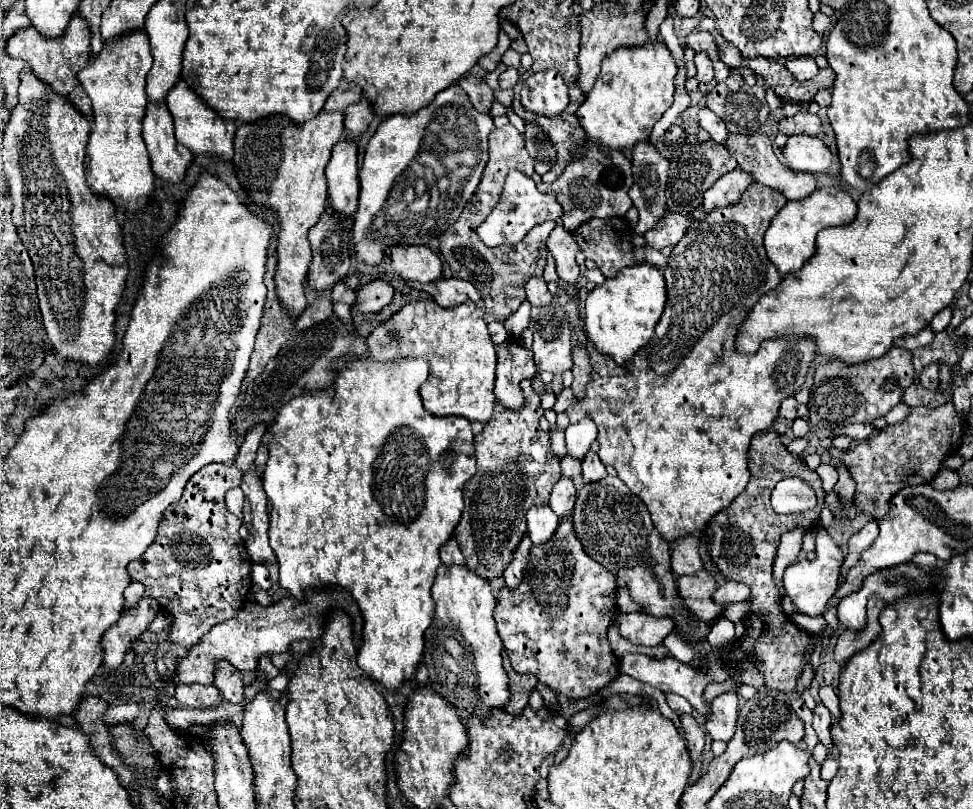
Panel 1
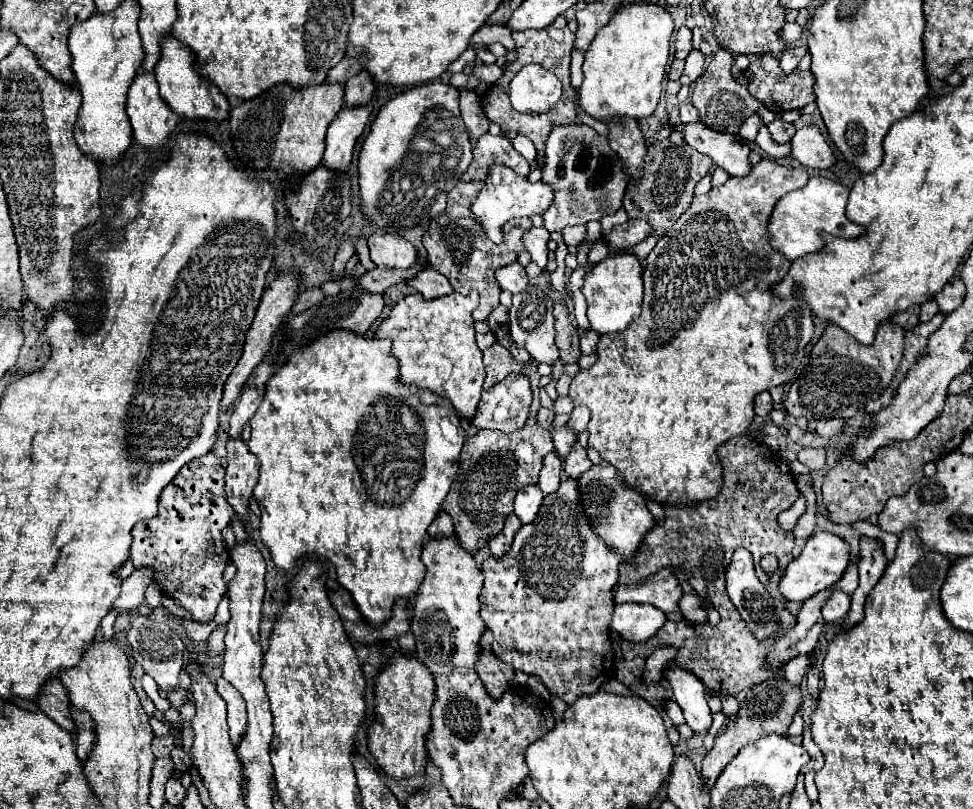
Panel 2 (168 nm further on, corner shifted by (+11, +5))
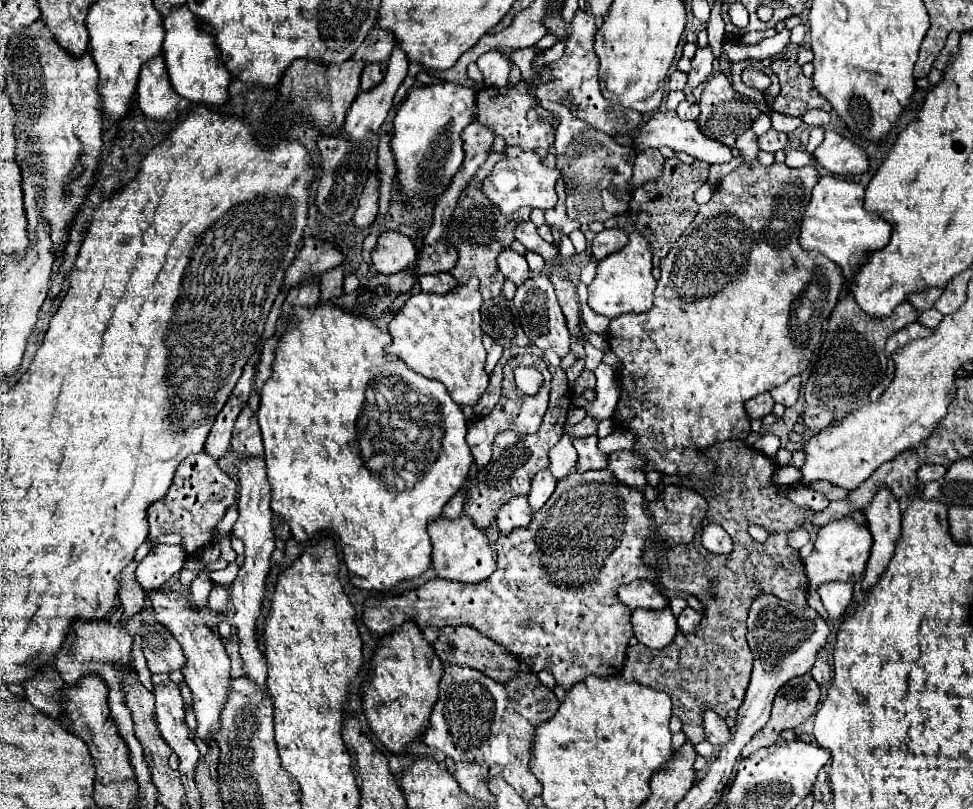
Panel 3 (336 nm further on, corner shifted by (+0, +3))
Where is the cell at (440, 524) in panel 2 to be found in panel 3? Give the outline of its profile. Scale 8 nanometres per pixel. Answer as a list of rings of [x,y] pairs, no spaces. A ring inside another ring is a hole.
[[[459,491],[443,509],[443,515],[447,519],[457,519],[463,513],[463,491]]]

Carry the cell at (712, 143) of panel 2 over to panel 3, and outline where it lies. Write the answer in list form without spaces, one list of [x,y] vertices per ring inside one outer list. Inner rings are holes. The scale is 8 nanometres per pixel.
[[[661,111],[657,113],[653,119],[649,119],[647,123],[643,123],[637,131],[637,137],[635,137],[635,147],[637,149],[647,149],[647,147],[671,147],[673,151],[685,151],[689,153],[691,157],[699,159],[699,161],[705,161],[709,165],[713,163],[729,163],[733,159],[733,151],[731,147],[707,137],[699,125],[695,125],[695,121],[683,121],[679,119],[679,115],[675,111]]]

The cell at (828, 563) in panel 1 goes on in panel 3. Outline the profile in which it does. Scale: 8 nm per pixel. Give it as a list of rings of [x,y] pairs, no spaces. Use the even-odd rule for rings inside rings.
[[[853,519],[847,521],[833,521],[825,527],[821,527],[819,537],[815,541],[813,553],[805,559],[805,573],[807,573],[807,589],[813,593],[821,585],[831,581],[857,581],[863,571],[865,563],[869,559],[871,549],[871,533],[867,527],[861,527]]]

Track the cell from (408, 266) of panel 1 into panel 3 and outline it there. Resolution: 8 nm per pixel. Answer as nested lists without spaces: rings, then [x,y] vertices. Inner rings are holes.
[[[385,231],[379,235],[371,259],[373,259],[373,267],[379,273],[383,275],[399,273],[417,261],[417,247],[407,235]]]

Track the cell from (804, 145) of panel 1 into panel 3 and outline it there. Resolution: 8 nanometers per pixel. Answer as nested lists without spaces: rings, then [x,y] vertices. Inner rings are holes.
[[[825,131],[825,139],[815,149],[813,157],[825,171],[841,177],[865,173],[869,167],[869,159],[863,149],[835,131]]]

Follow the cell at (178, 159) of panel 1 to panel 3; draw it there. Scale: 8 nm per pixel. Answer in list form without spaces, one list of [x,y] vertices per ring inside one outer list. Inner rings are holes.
[[[155,57],[141,67],[139,83],[137,83],[137,107],[143,111],[145,119],[165,123],[175,121],[181,111],[185,111],[191,103],[179,97],[171,89],[171,81],[167,77],[167,69],[163,65],[163,57]]]

